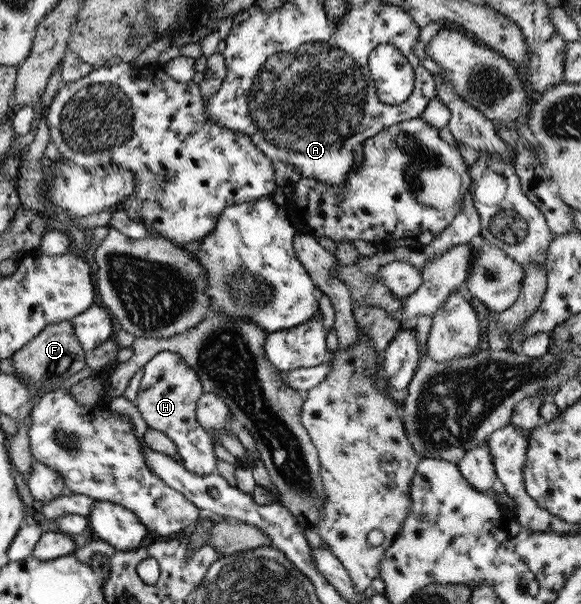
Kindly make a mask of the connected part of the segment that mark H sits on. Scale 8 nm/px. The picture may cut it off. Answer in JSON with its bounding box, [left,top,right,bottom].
[133,351,216,477]

